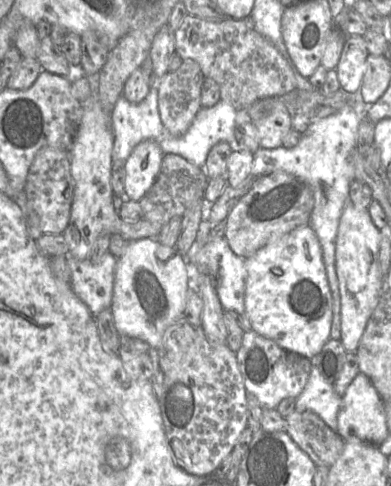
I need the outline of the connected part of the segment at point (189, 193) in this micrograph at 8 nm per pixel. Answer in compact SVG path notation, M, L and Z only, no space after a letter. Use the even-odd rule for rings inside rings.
M164 154L160 172L151 189L141 199L144 219L160 229L173 217L182 217L193 201L204 198L208 184L204 168L199 168L177 154Z

